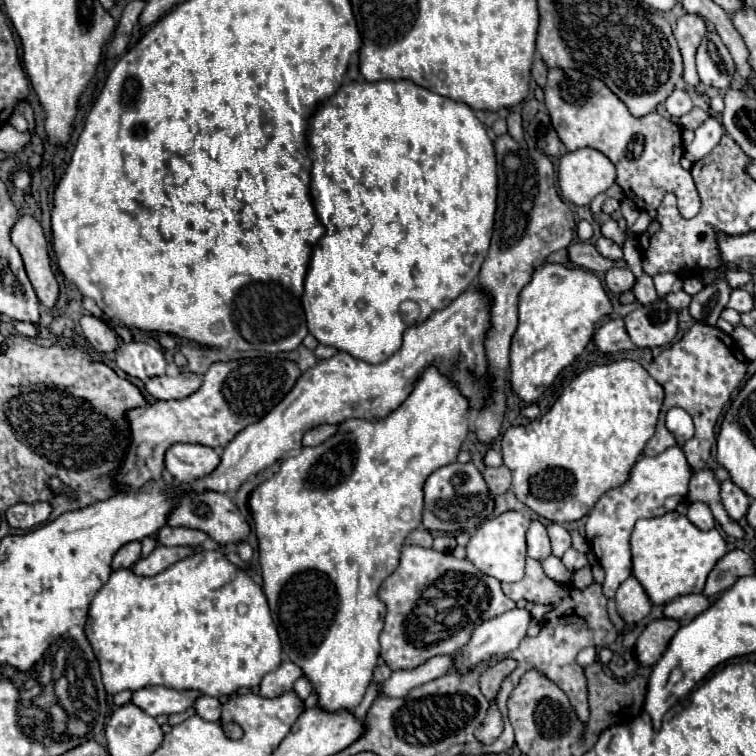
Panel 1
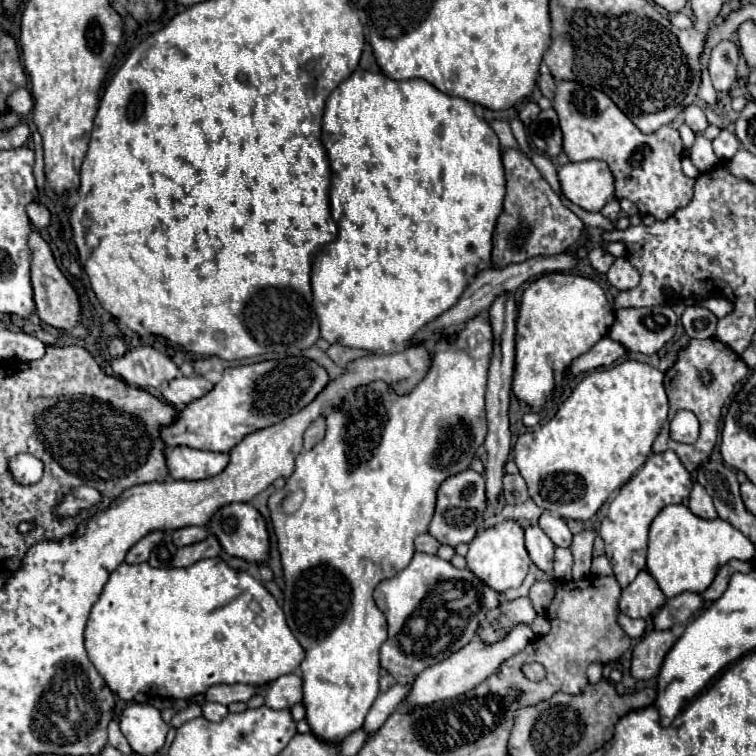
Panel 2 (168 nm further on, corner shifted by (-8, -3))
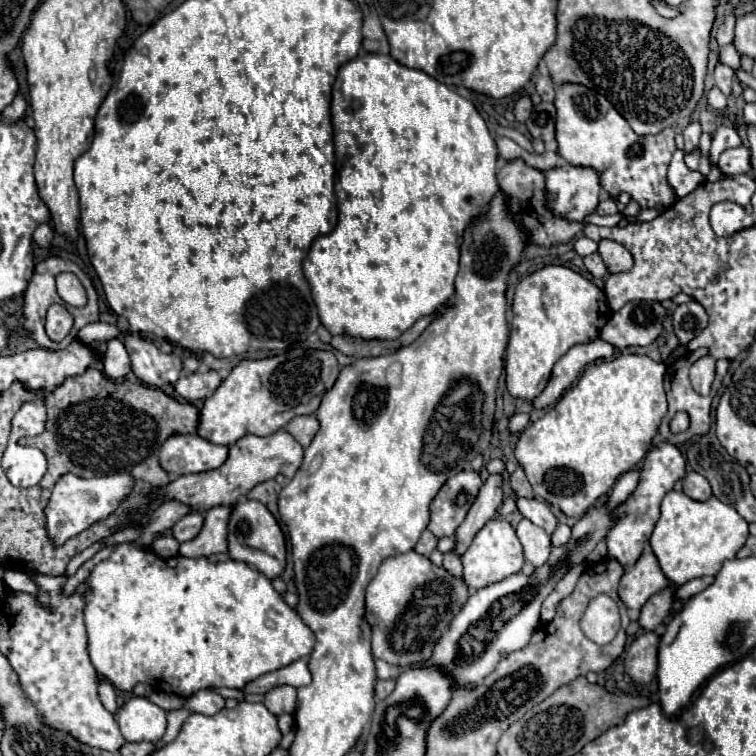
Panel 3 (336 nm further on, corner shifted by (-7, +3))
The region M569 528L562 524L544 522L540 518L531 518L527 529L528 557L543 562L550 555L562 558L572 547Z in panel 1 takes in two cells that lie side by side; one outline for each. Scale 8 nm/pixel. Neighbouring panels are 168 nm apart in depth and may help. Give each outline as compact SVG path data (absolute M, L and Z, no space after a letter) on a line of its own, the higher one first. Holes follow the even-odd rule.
M531 518L530 526L527 529L527 554L528 557L539 563L552 555L546 522L540 518Z
M546 522L546 528L551 542L552 555L562 558L567 549L572 547L569 528L562 524Z

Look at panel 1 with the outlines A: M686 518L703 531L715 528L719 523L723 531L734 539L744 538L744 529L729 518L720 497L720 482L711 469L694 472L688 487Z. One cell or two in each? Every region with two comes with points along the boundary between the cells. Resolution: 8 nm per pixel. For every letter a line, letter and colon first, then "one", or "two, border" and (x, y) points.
A: two, border (687, 504), (693, 501), (702, 501), (716, 521)

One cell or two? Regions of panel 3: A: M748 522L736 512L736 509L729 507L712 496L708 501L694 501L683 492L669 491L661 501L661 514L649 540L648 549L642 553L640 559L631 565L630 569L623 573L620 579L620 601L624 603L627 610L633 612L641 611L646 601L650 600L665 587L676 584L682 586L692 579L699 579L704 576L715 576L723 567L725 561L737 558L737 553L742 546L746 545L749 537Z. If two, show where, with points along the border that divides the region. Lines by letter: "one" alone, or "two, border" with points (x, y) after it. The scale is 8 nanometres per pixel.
A: two, border (648, 549), (652, 551), (659, 568), (671, 583)

